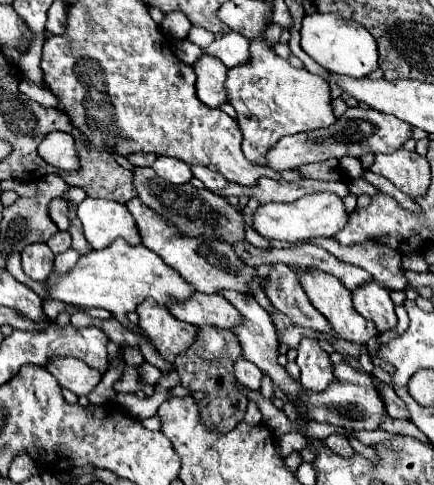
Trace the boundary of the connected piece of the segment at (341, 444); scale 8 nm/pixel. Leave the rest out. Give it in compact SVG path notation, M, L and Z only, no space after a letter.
M331 434L331 436L327 436L323 442L325 442L325 446L327 446L327 448L331 448L331 450L333 450L335 454L339 454L339 456L349 458L349 456L353 454L353 448L349 446L347 438L345 438L345 436L341 436L341 434Z

